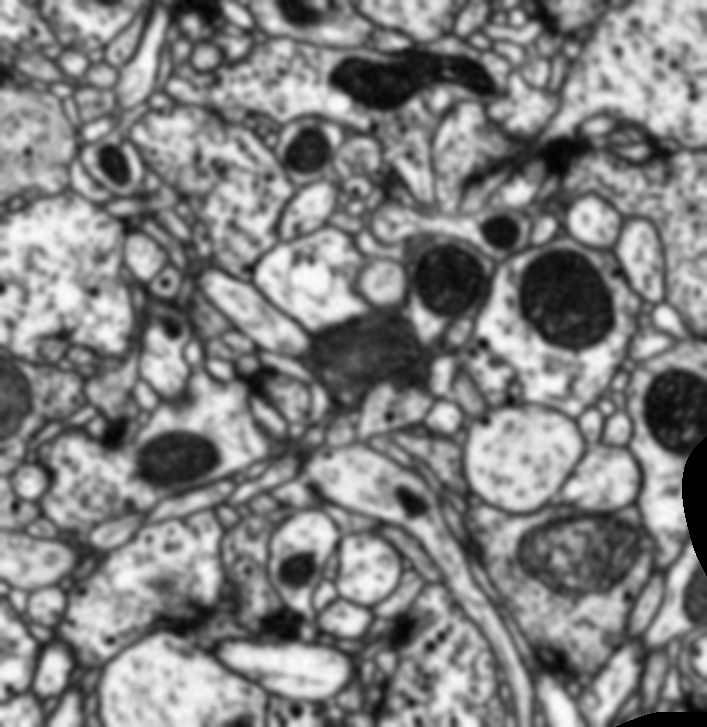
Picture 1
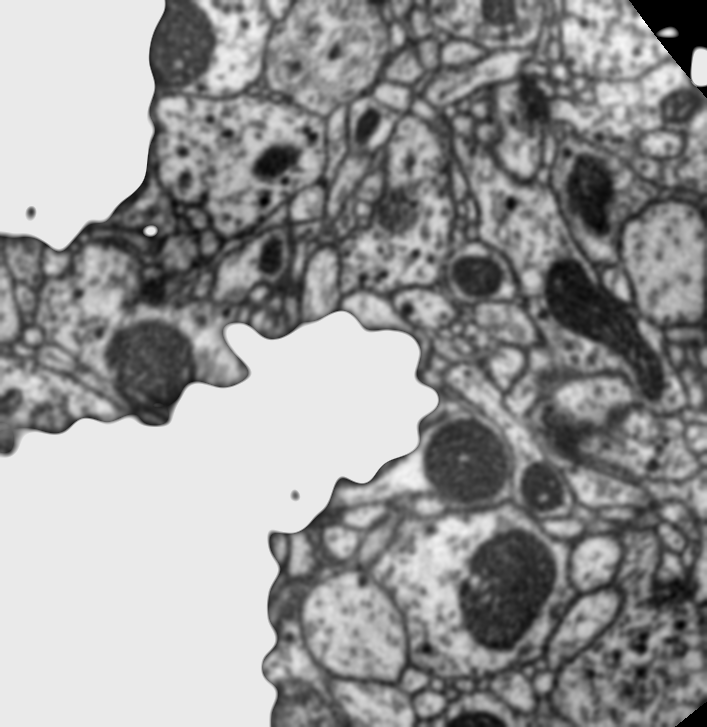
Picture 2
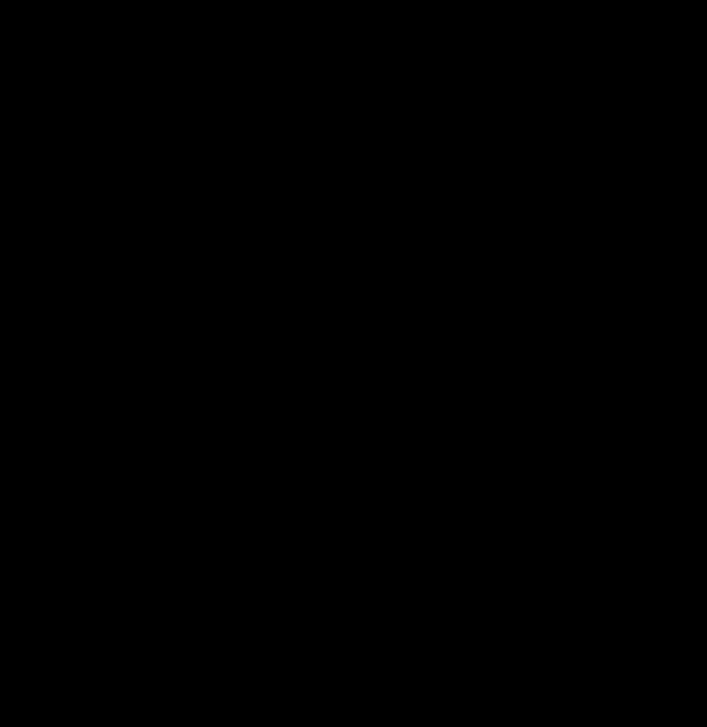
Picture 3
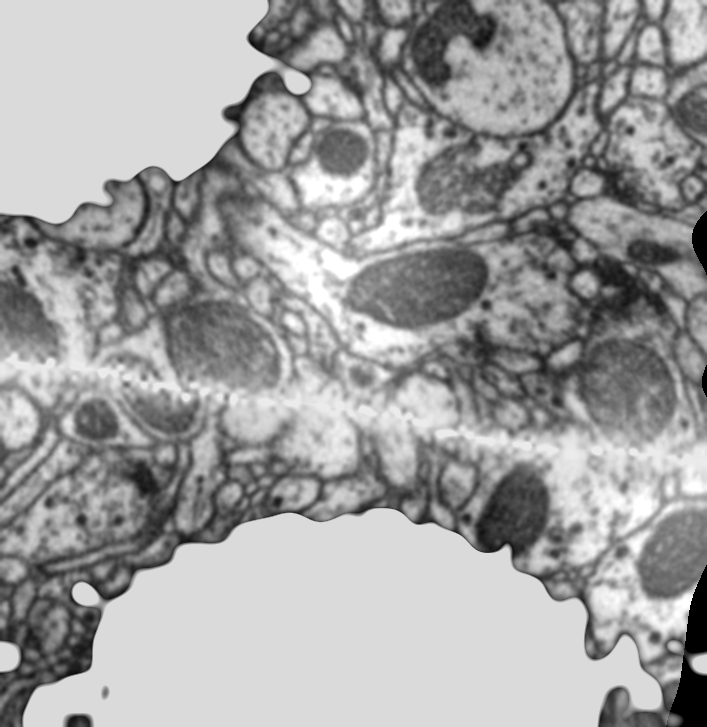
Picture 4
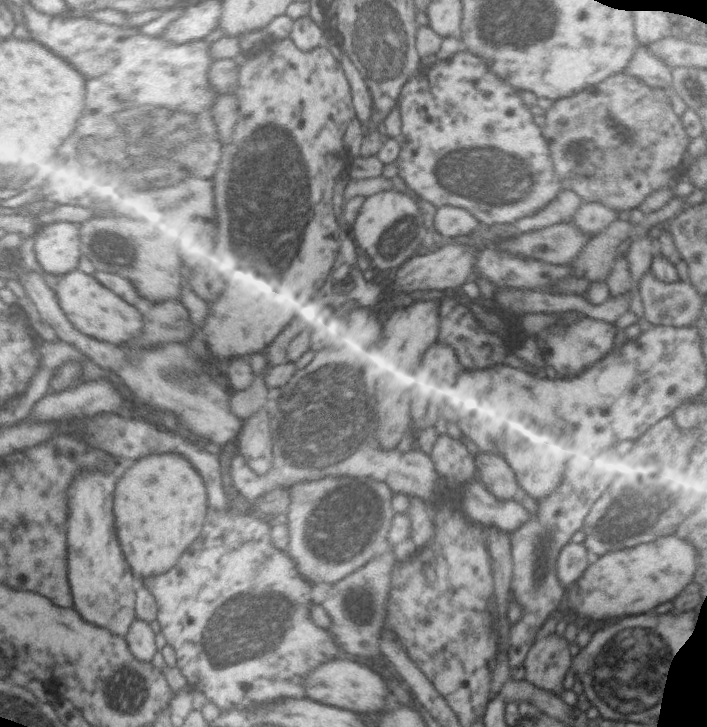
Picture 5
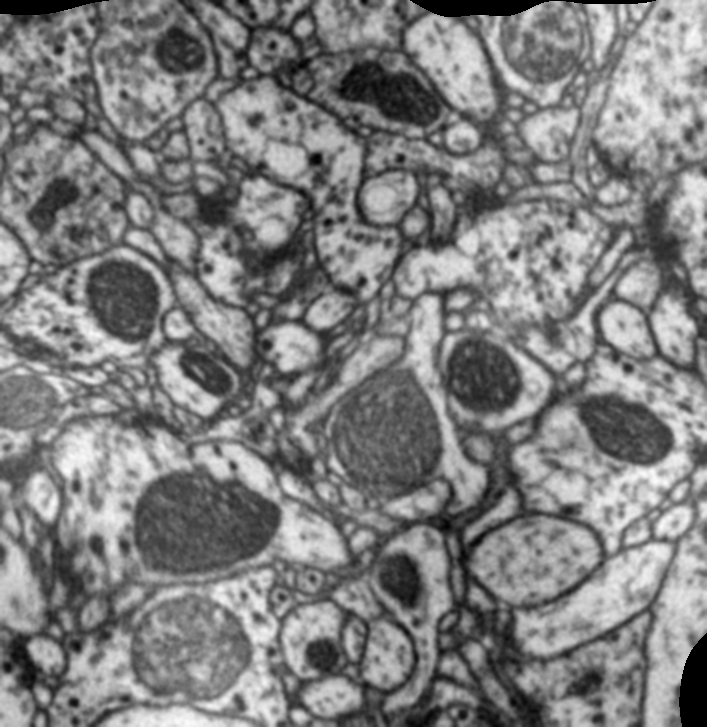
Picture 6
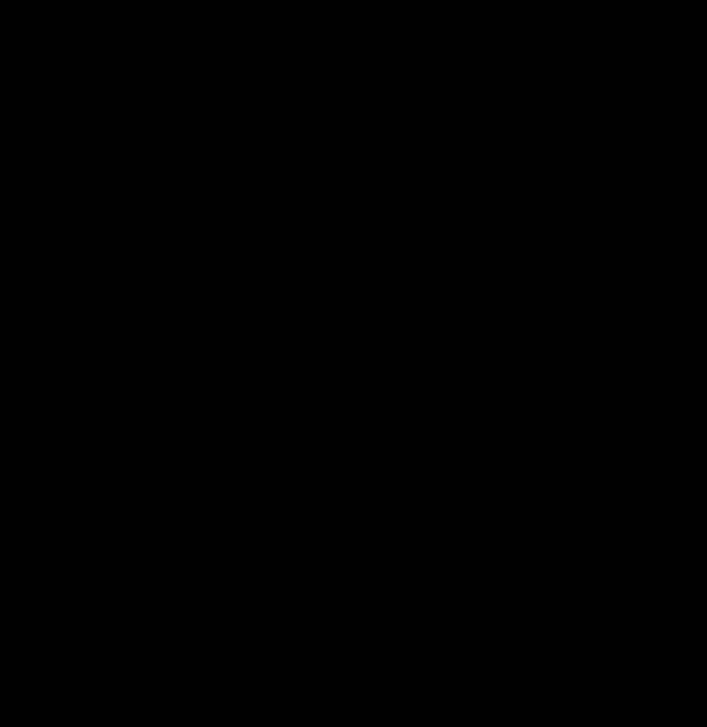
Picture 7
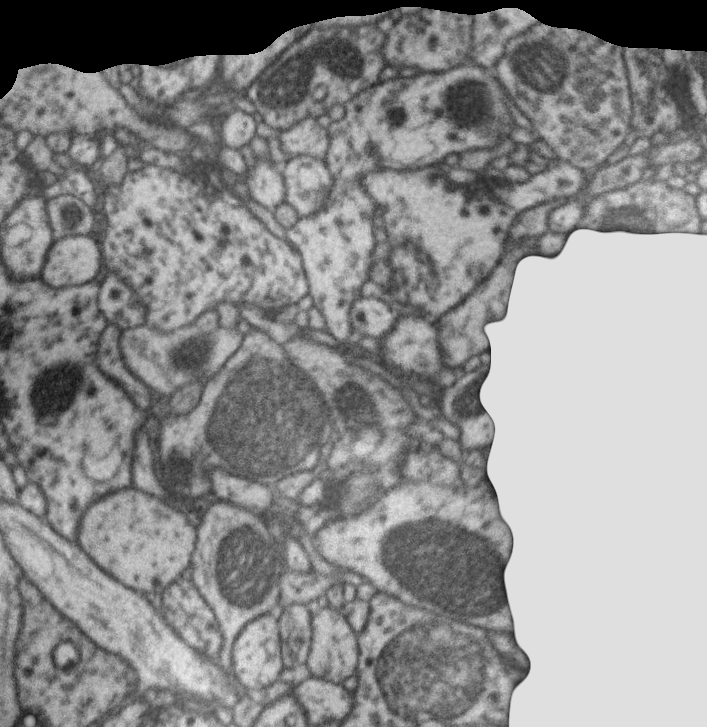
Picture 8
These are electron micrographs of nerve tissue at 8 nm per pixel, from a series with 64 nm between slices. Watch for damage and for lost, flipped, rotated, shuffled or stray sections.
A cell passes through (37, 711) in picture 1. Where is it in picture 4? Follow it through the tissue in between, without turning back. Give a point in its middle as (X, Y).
(646, 80)

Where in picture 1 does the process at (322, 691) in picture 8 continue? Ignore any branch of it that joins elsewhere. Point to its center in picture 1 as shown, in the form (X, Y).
(342, 620)

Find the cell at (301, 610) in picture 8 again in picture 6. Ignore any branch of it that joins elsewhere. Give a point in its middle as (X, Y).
(353, 639)

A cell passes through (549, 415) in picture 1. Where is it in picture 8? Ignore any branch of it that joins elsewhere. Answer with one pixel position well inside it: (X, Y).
(139, 542)

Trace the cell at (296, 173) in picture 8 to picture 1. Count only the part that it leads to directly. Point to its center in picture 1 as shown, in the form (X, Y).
(305, 148)

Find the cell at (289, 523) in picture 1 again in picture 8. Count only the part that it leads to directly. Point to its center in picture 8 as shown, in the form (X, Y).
(333, 650)

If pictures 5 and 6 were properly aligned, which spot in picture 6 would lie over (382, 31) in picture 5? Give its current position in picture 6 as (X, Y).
(10, 401)

